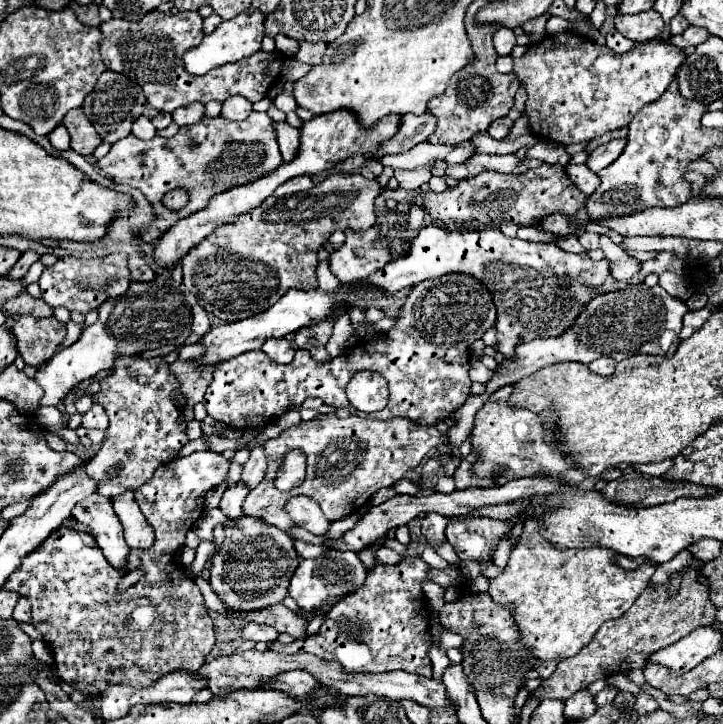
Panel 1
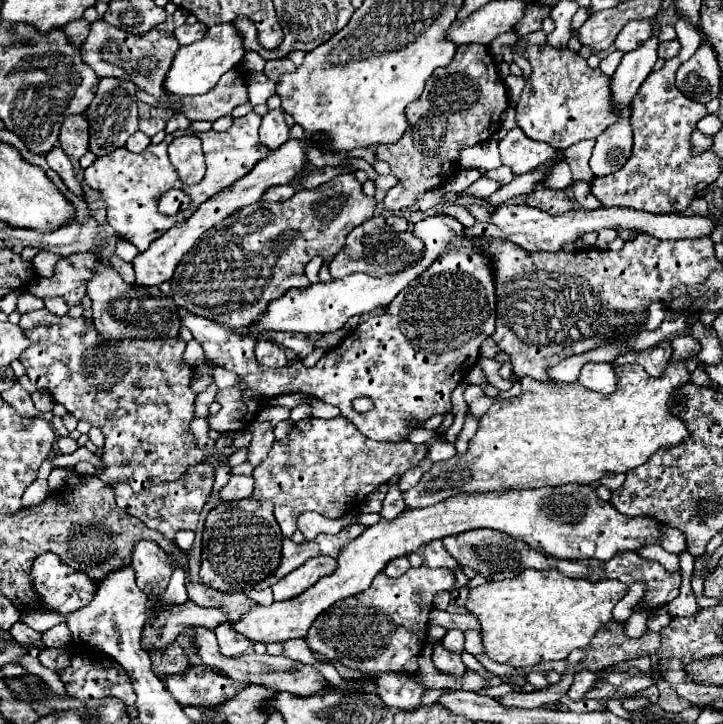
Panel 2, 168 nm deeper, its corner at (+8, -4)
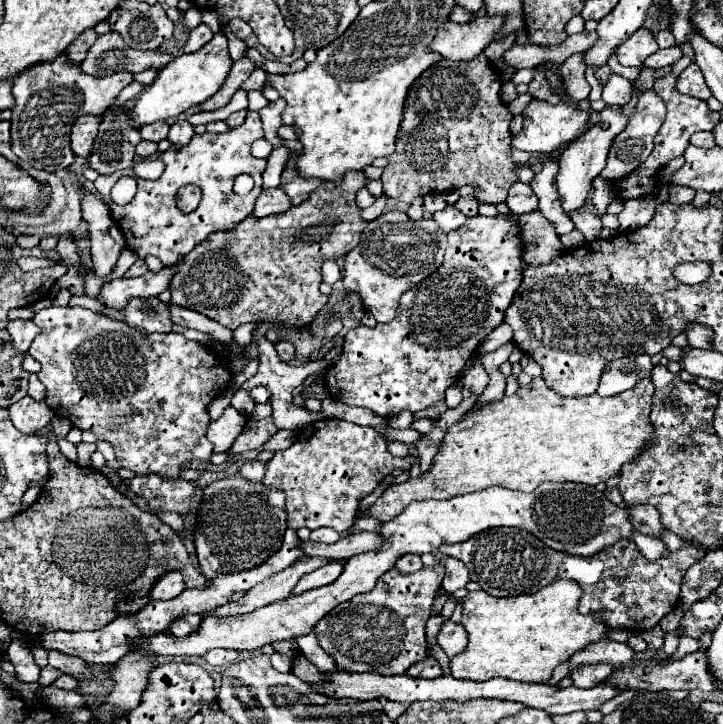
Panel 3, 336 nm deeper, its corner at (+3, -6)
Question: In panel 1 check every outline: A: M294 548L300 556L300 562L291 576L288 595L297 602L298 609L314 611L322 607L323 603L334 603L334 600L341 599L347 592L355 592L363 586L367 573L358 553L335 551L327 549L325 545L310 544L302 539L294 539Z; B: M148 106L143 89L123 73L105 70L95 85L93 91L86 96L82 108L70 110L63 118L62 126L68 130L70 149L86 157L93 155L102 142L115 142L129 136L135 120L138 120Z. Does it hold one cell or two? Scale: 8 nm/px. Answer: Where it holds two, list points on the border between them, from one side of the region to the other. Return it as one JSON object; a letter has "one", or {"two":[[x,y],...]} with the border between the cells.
{"A":{"two":[[328,550],[316,557],[300,559]]},"B":{"two":[[82,108],[82,112],[94,125],[94,129],[102,141]]}}

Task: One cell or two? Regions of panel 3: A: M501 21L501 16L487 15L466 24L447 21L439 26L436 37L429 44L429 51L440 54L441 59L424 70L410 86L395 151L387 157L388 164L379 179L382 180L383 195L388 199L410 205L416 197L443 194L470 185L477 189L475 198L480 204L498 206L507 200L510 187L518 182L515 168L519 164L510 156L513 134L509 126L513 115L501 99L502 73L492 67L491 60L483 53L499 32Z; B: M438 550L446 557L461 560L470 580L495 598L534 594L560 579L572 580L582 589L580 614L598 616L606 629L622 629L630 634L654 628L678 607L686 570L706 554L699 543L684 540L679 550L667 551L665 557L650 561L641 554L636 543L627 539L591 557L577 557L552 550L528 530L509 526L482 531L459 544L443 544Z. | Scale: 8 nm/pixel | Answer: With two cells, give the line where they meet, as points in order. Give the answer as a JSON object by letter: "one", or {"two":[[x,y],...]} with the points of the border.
{"A":{"two":[[483,53],[479,53],[467,60],[441,59]]},"B":"one"}

